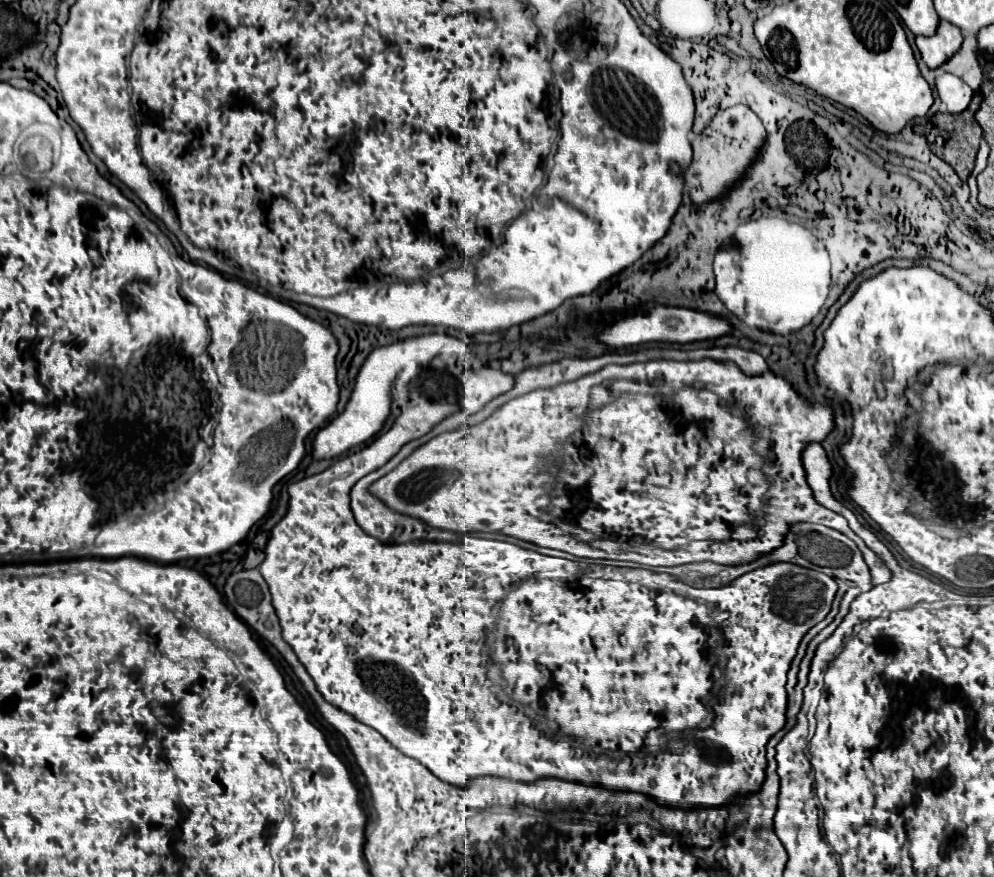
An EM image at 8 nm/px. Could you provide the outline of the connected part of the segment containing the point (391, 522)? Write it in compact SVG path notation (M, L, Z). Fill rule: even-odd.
M416 441L406 443L406 445L400 449L400 453L398 453L396 457L392 457L384 467L380 467L378 471L374 471L374 473L362 477L362 479L354 485L350 497L352 497L352 513L354 513L354 517L356 517L356 523L358 523L368 535L380 539L382 543L408 543L408 541L416 541L416 539L424 539L424 537L426 537L428 541L452 541L452 543L458 543L458 541L462 541L462 533L436 529L436 527L430 527L430 525L422 523L422 521L416 519L416 517L410 517L410 515L398 513L398 511L394 511L394 509L388 509L388 505L384 505L380 499L376 499L376 497L368 491L374 481L378 481L380 477L384 477L384 475L390 473L392 469L396 469L416 447L418 447Z

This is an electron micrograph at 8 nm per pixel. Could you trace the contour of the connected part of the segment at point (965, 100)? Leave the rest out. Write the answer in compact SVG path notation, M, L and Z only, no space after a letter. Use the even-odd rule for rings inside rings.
M944 73L936 79L936 89L940 99L948 105L950 113L962 113L974 95L974 91L956 75Z

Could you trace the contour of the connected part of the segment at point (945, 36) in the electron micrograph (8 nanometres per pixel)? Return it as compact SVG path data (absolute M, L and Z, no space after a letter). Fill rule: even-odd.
M940 21L932 37L916 37L920 55L930 69L938 69L942 63L946 63L960 49L960 43L962 43L960 29L956 29L948 21Z

